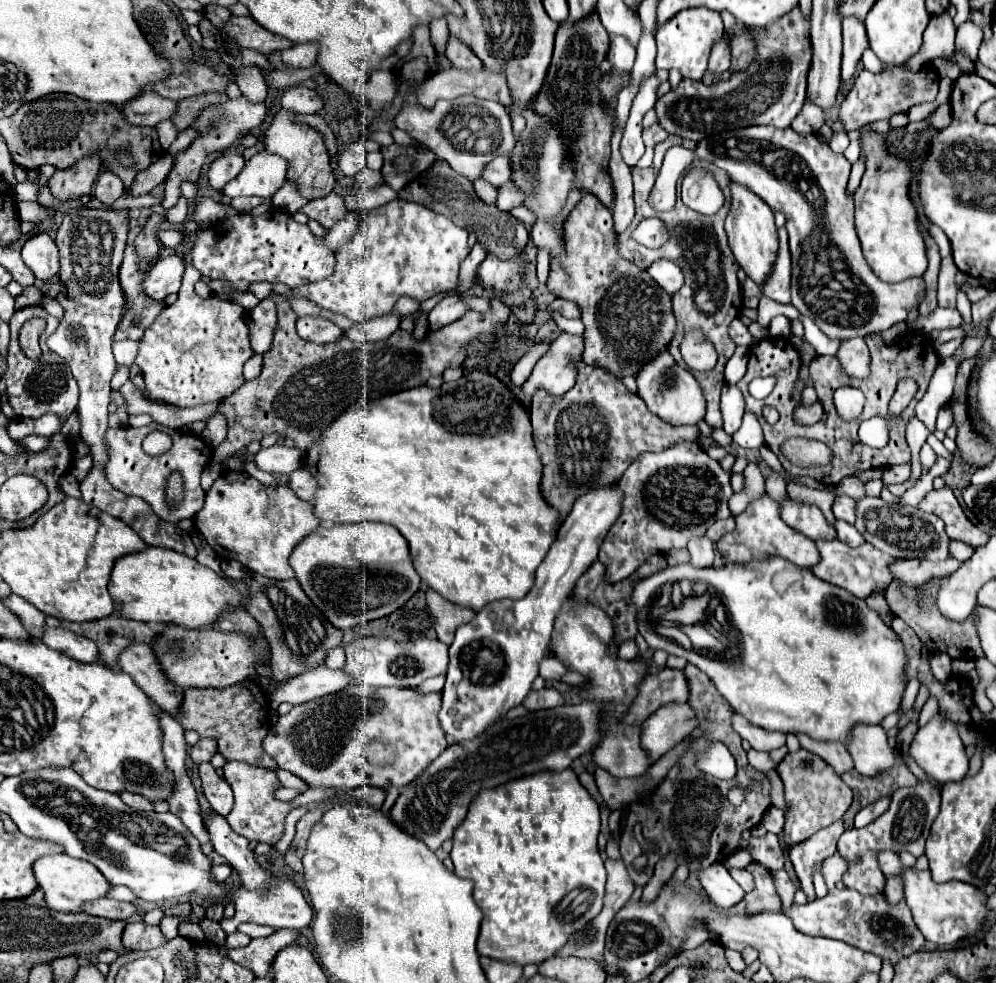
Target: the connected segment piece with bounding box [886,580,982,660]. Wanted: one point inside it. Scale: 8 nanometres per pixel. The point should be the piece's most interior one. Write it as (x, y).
(936, 633)

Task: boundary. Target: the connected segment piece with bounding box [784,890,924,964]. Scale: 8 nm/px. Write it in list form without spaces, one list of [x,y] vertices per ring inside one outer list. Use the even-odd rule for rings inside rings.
[[[832,890],[824,898],[816,898],[814,902],[806,902],[800,906],[792,904],[784,910],[784,914],[802,934],[836,938],[864,952],[874,952],[880,958],[888,958],[892,964],[912,952],[922,950],[924,944],[924,936],[916,928],[910,908],[904,902],[890,906],[884,896],[880,896],[880,900],[872,900],[872,896],[860,896],[852,890]]]

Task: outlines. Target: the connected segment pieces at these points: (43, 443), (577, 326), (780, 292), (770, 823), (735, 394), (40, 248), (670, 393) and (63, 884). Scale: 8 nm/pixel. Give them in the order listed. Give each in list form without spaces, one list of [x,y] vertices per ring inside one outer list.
[[[28,436],[28,438],[24,438],[24,440],[20,440],[20,444],[22,446],[26,446],[28,450],[32,450],[32,452],[40,452],[42,448],[46,450],[50,444],[48,444],[50,440],[48,438],[44,438],[44,436]]]
[[[555,313],[553,320],[559,328],[562,328],[562,330],[564,330],[565,333],[573,335],[582,335],[584,333],[584,325],[580,319],[566,319],[562,318],[561,315]]]
[[[778,228],[778,240],[780,240],[778,256],[770,276],[762,284],[762,294],[780,304],[790,304],[790,250],[786,228]]]
[[[770,806],[768,812],[764,814],[762,826],[764,826],[768,832],[772,832],[772,834],[782,834],[782,830],[784,830],[784,814],[782,814],[782,810]]]
[[[724,386],[722,388],[722,398],[720,398],[720,410],[724,418],[724,430],[728,434],[734,434],[740,428],[742,416],[744,416],[744,398],[742,392],[736,386]]]
[[[34,234],[30,236],[22,246],[22,258],[26,266],[36,274],[40,280],[50,280],[58,274],[60,262],[58,262],[58,248],[54,240],[46,234]]]
[[[668,350],[658,352],[652,360],[648,360],[638,376],[636,376],[636,384],[638,384],[638,396],[646,402],[646,406],[650,408],[650,412],[654,412],[656,416],[660,416],[662,420],[678,426],[678,424],[698,424],[704,418],[706,412],[706,400],[700,392],[700,386],[696,384],[694,376],[680,368],[676,364],[676,360],[672,358],[672,354]]]
[[[64,852],[60,854],[50,854],[50,856],[42,856],[34,862],[34,876],[38,880],[38,886],[44,890],[46,902],[50,908],[56,908],[60,912],[80,912],[80,906],[86,900],[96,900],[106,896],[110,884],[108,880],[104,880],[104,876],[100,876],[100,870],[80,858],[72,858]]]

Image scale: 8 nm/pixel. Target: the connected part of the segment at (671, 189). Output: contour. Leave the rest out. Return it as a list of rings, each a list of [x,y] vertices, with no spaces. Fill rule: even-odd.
[[[664,160],[662,170],[658,174],[658,180],[654,184],[654,190],[650,194],[650,204],[656,210],[670,210],[676,202],[676,182],[684,174],[684,170],[690,166],[692,160],[680,160],[680,164],[674,160]]]

